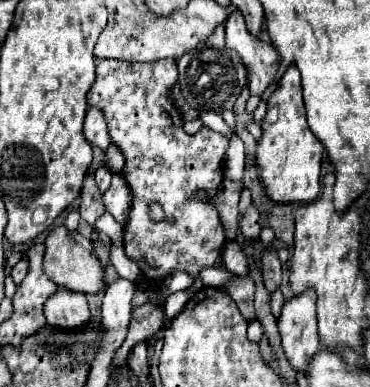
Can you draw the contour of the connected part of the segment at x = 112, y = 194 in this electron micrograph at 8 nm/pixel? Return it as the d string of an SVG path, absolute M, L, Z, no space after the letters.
M113 175L111 187L103 193L103 201L107 211L121 225L125 225L125 221L129 219L129 205L131 205L131 193L129 193L129 185L125 185L125 177Z

